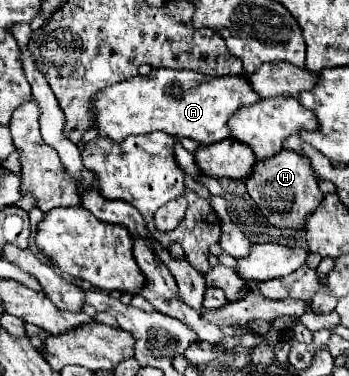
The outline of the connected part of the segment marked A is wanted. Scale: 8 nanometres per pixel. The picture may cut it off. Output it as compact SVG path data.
M153 69L151 75L129 79L105 87L95 97L99 135L121 141L127 135L145 135L165 131L173 137L191 137L201 145L213 145L231 135L229 119L245 105L253 105L261 97L251 87L249 79L239 77L209 77L193 71Z

